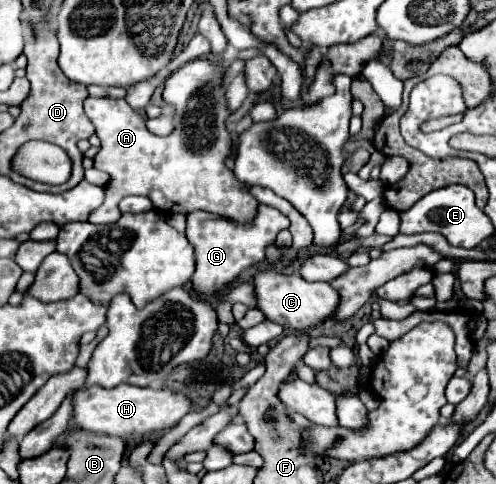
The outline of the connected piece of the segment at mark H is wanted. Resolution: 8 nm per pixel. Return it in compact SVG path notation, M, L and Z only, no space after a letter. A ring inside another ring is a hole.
M120 384L116 388L100 388L90 386L80 390L74 398L74 420L76 424L94 434L110 434L110 436L130 436L130 434L152 434L174 428L188 412L192 412L192 402L168 388L140 388L130 384Z

